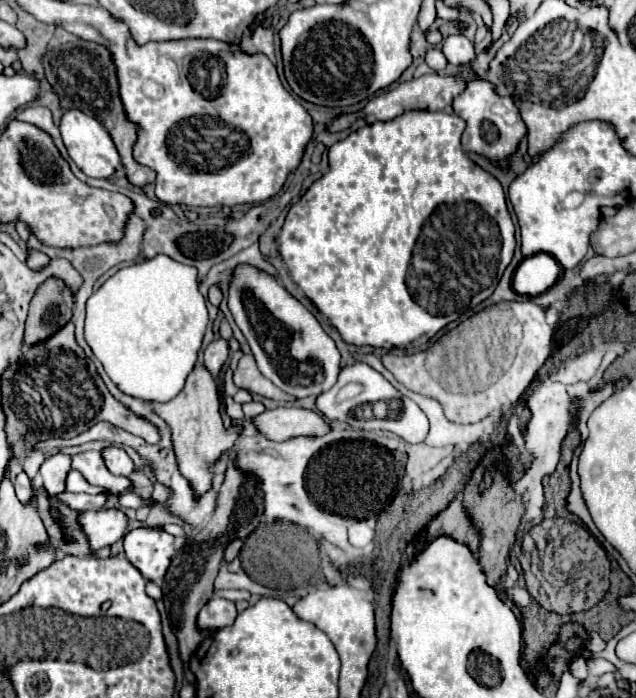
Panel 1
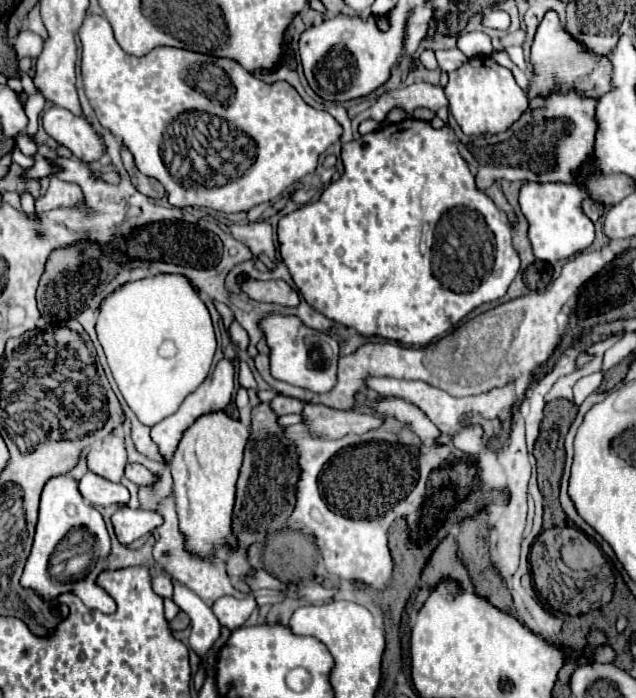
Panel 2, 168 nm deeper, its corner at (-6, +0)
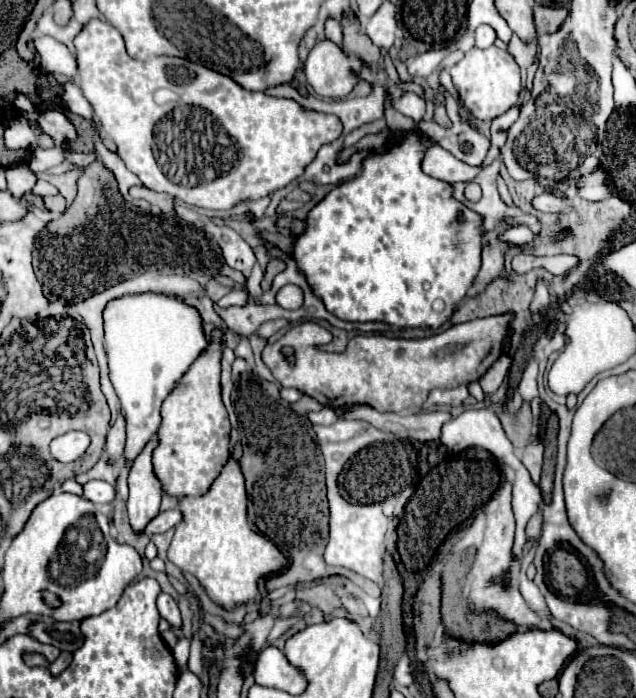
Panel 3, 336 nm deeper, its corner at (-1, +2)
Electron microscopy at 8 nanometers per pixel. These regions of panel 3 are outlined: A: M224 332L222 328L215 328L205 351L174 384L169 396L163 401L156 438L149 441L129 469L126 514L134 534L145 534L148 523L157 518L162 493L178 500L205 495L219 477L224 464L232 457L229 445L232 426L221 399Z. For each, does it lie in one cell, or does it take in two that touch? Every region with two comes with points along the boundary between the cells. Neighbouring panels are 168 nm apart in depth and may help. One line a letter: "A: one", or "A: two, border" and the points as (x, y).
A: two, border (155, 439), (151, 453), (152, 473), (158, 480), (162, 492)

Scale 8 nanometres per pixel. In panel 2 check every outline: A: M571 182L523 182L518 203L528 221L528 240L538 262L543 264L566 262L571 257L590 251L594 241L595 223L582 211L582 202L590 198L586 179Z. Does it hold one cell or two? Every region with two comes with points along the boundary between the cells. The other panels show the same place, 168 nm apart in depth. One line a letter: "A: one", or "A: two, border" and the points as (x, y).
A: one

